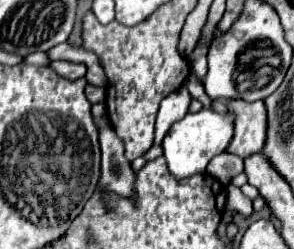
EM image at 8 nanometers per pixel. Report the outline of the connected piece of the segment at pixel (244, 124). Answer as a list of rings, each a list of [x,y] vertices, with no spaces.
[[[240,98],[226,100],[228,110],[234,114],[234,136],[228,146],[228,152],[246,158],[248,154],[260,152],[266,144],[268,114],[264,100],[244,102]]]

